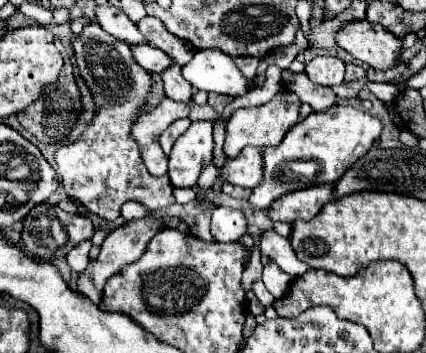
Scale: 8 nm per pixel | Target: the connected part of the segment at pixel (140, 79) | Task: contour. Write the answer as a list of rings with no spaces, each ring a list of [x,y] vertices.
[[[97,22],[85,26],[79,36],[73,36],[71,46],[79,74],[91,90],[95,116],[79,140],[59,146],[55,152],[57,174],[63,190],[71,200],[83,204],[91,214],[105,220],[115,220],[119,216],[119,208],[127,200],[135,200],[149,210],[173,204],[175,198],[169,176],[151,176],[143,164],[135,138],[131,138],[131,126],[135,118],[139,118],[139,110],[149,100],[153,84],[151,74],[135,62],[129,44],[107,34]]]

